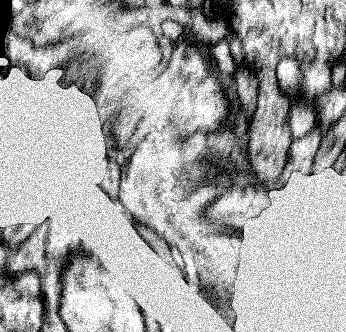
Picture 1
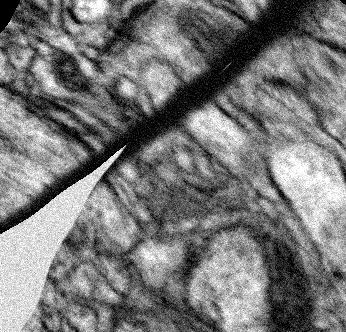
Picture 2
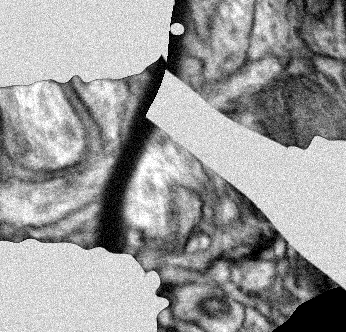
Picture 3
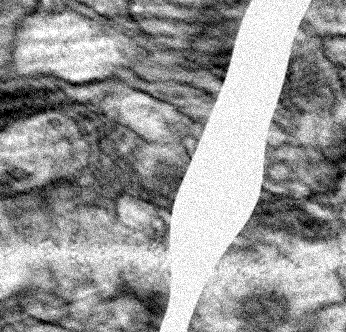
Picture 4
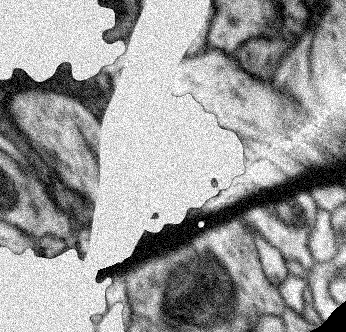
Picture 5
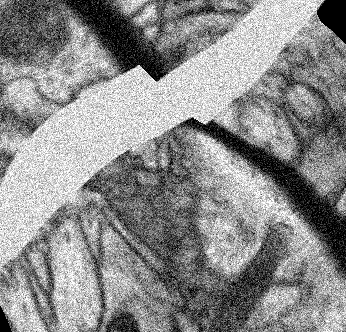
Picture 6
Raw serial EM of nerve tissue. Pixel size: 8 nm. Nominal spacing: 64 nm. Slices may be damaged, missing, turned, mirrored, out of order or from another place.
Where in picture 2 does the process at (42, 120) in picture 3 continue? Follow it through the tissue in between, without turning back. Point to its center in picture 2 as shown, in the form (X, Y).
(227, 284)

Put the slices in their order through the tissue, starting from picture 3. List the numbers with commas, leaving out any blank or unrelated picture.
3, 1, 2, 4, 5, 6

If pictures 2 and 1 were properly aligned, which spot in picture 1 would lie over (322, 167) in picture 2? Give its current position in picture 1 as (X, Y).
(77, 311)

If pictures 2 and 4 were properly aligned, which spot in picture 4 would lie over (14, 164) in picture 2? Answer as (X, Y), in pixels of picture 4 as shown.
(247, 306)

